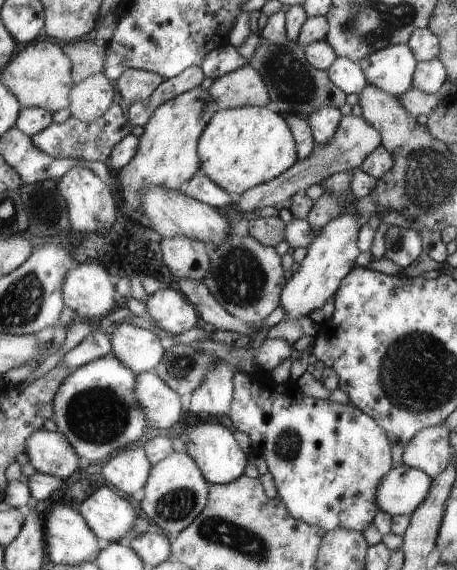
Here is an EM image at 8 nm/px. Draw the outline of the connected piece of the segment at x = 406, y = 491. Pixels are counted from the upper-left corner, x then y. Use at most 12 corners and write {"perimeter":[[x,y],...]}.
{"perimeter":[[399,464],[382,479],[377,507],[412,515],[434,479]]}

